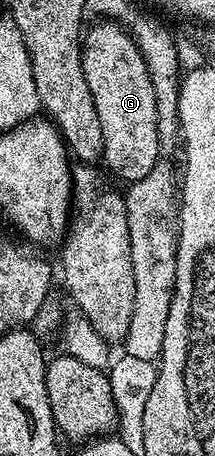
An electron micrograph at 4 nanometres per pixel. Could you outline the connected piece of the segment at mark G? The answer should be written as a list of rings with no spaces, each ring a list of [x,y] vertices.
[[[114,22],[93,23],[96,24],[89,31],[87,28],[83,36],[80,56],[82,73],[86,77],[86,85],[90,85],[90,97],[94,97],[94,109],[98,109],[98,121],[102,124],[102,163],[117,180],[125,179],[125,184],[131,185],[146,177],[146,173],[150,173],[162,158],[158,145],[154,85],[150,81],[146,61],[132,36]]]

